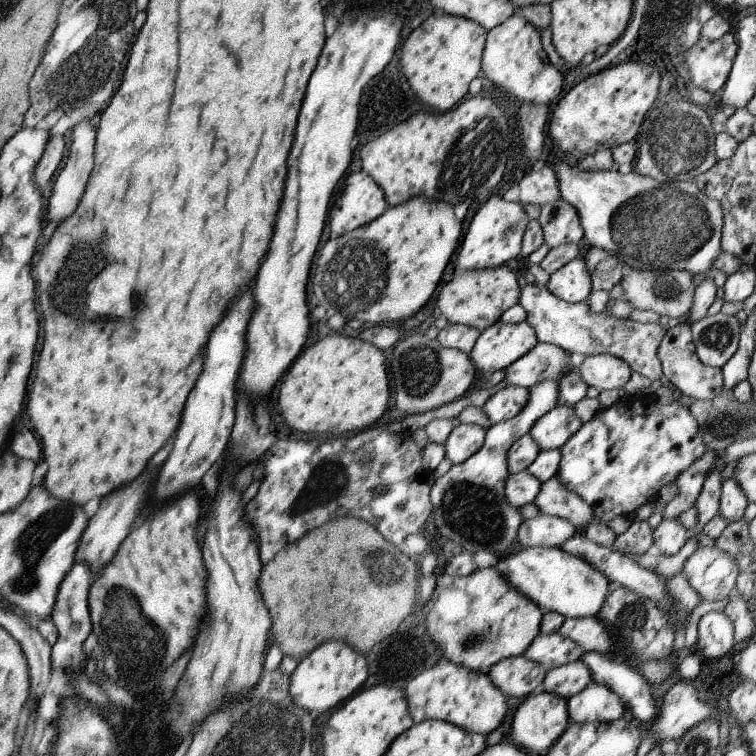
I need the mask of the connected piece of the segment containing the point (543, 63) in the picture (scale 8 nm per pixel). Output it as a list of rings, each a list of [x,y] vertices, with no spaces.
[[[514,13],[502,24],[487,31],[486,46],[482,53],[482,72],[488,80],[502,86],[523,102],[548,104],[558,98],[564,86],[564,77],[550,60],[540,40],[540,30],[522,15]]]

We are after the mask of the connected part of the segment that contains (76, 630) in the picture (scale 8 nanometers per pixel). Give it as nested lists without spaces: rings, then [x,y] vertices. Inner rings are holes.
[[[75,563],[59,588],[55,608],[51,612],[52,622],[58,629],[56,644],[51,647],[51,668],[52,670],[62,670],[67,680],[70,680],[72,674],[84,672],[88,663],[88,651],[84,650],[83,645],[86,638],[90,637],[92,633],[88,595],[93,579],[94,576],[86,564]]]

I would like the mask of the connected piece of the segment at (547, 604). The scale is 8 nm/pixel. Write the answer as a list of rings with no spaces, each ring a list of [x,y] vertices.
[[[525,548],[500,557],[495,568],[506,576],[506,582],[514,590],[522,592],[543,612],[562,614],[565,618],[597,616],[613,588],[600,570],[562,548]]]

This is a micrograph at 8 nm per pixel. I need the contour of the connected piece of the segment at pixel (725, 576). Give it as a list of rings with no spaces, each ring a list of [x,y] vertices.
[[[713,545],[699,546],[686,560],[683,573],[701,600],[716,602],[736,589],[740,570],[735,558]]]

